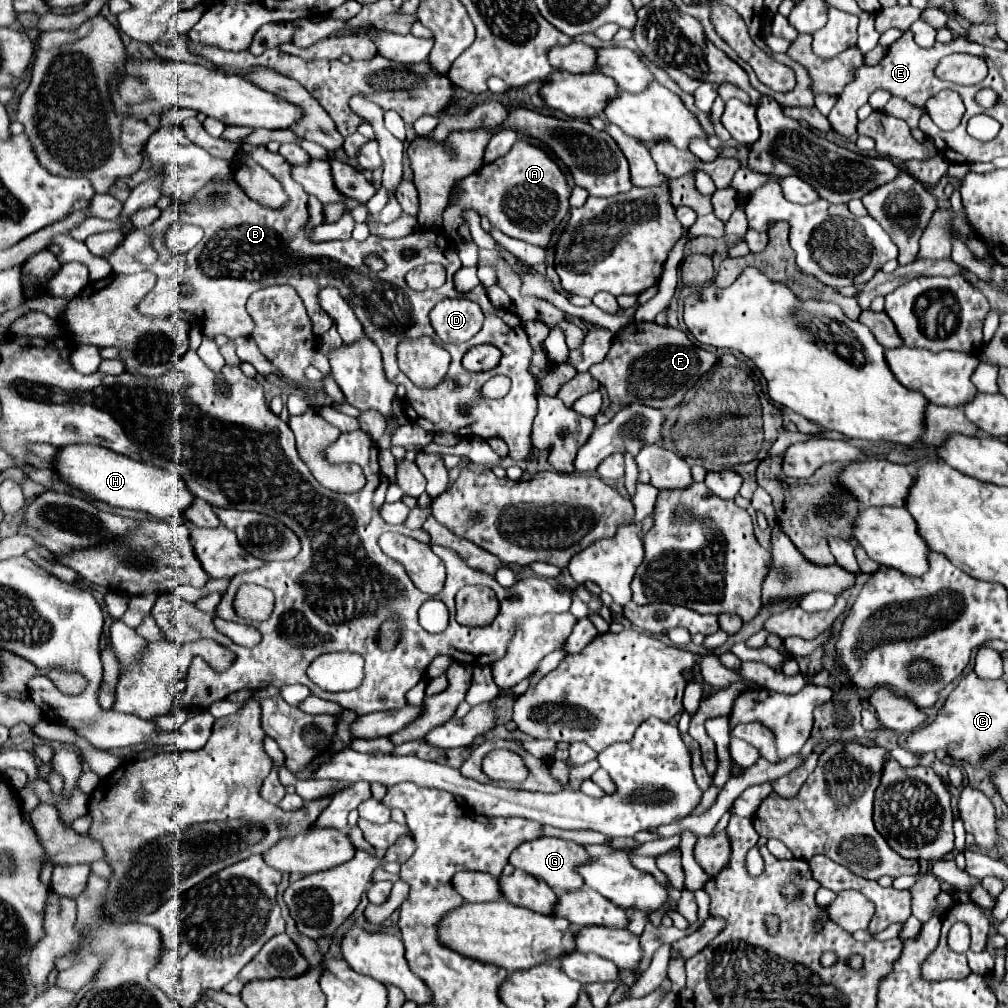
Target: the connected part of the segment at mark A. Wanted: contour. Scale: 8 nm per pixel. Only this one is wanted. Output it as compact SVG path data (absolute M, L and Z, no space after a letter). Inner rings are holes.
M519 138L507 156L485 164L475 174L467 176L461 182L461 188L461 198L443 212L443 230L449 234L465 222L465 210L475 210L479 216L487 216L503 234L545 248L551 244L551 232L559 226L563 228L569 216L567 200L571 188L567 186L563 172L545 150L533 146L525 138Z

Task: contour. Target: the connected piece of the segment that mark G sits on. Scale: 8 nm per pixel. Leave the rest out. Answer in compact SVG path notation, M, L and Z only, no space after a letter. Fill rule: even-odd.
M541 836L537 840L527 840L527 842L519 844L511 852L509 864L515 868L521 868L523 872L527 872L527 874L531 874L543 882L547 882L547 886L553 888L555 892L567 892L567 890L583 886L583 880L575 870L579 864L587 862L587 858L589 856L585 854L583 846L579 846L575 842L567 842L567 840L561 840L555 836Z

